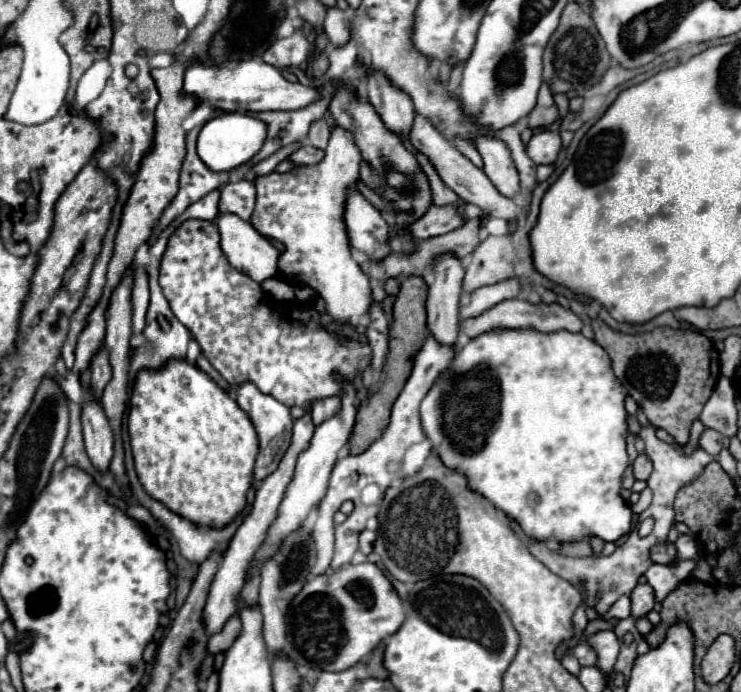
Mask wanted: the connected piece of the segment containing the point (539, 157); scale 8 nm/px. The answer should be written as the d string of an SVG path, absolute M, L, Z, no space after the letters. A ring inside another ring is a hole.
M540 131L532 135L528 143L528 155L536 165L552 165L562 149L560 135L556 131Z

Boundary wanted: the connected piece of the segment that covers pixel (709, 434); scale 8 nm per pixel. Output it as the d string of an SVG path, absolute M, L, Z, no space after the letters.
M704 429L702 437L700 437L700 447L716 457L720 453L720 449L722 449L722 441L724 441L724 435L720 435L718 431Z

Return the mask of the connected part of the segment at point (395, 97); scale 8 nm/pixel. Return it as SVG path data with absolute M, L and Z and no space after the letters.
M368 79L368 93L382 123L398 137L408 137L416 117L408 95L404 95L404 91L396 91L396 87L388 87L384 79Z

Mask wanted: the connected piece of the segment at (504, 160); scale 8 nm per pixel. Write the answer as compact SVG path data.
M480 137L476 139L476 149L484 159L484 173L492 185L512 199L520 191L520 179L516 175L516 167L512 167L508 147L492 137Z

